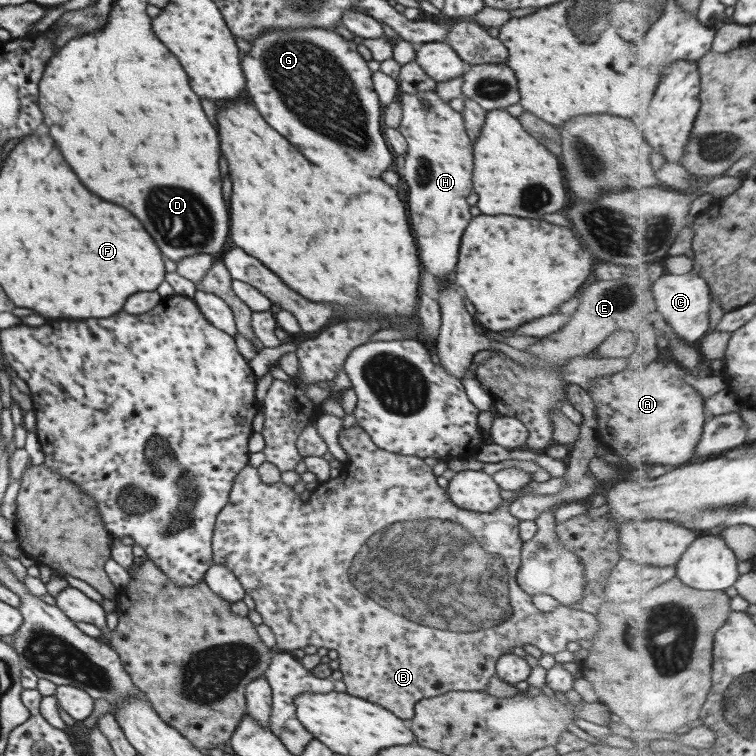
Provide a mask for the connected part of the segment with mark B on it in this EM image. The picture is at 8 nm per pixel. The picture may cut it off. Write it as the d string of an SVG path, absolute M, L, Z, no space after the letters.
M357 424L342 428L337 435L338 445L347 456L337 478L318 482L315 489L305 502L301 502L298 494L292 488L285 486L279 480L275 484L265 485L255 468L245 466L235 478L228 493L226 506L215 518L212 531L211 548L212 562L225 565L239 581L244 594L255 604L255 609L263 624L266 624L275 638L275 650L290 652L304 646L315 646L336 650L338 654L338 670L346 686L346 693L351 696L367 699L367 702L382 706L391 711L401 720L413 716L415 702L423 698L431 698L449 691L483 691L489 679L494 675L494 664L502 654L509 653L509 648L531 644L545 654L555 654L565 651L565 644L573 640L591 640L598 631L598 619L594 614L573 610L558 605L554 610L541 612L531 603L531 597L519 588L516 583L516 570L520 565L520 548L522 541L518 536L518 522L510 515L509 505L517 498L526 495L555 495L563 489L563 478L550 478L538 483L529 481L527 486L515 492L515 498L503 500L503 504L491 513L478 513L457 508L449 501L449 496L443 488L436 484L431 465L417 457L403 455L380 449L373 444L370 436Z

